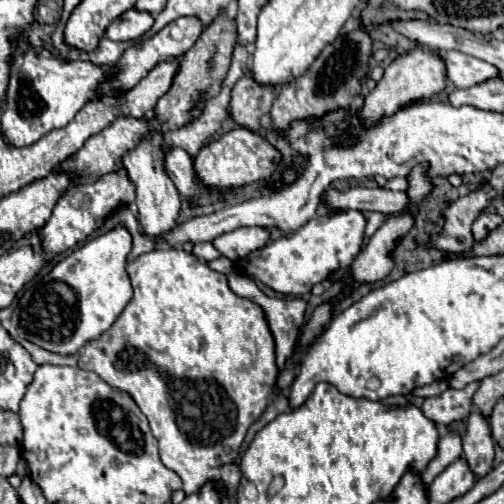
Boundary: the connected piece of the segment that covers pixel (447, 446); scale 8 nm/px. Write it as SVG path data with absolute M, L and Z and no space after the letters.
M450 432L450 434L446 434L444 438L440 438L440 442L438 442L438 456L436 456L436 458L428 464L428 468L422 472L424 490L428 492L432 480L434 480L440 472L444 472L444 468L448 468L448 464L456 462L460 456L462 456L462 440L460 440L458 434Z

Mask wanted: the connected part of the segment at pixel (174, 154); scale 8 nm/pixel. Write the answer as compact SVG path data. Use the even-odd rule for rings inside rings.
M172 148L164 154L164 166L166 172L170 176L170 180L174 182L174 186L178 188L178 192L182 196L192 196L198 198L204 194L204 190L198 186L196 178L194 178L194 170L192 170L192 156L188 156L184 150L180 148Z

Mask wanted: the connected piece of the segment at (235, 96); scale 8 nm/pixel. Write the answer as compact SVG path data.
M246 74L232 88L228 114L238 126L260 134L260 118L270 112L272 100L274 88L260 86L252 80L252 74Z

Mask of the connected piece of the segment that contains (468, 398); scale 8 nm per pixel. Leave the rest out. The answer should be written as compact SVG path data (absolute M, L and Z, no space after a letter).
M476 382L468 384L462 390L448 388L446 392L438 394L438 396L426 398L424 404L422 404L422 412L424 412L424 416L434 420L436 424L450 426L454 422L460 422L460 420L470 416L472 396L474 396L476 388L478 388Z

